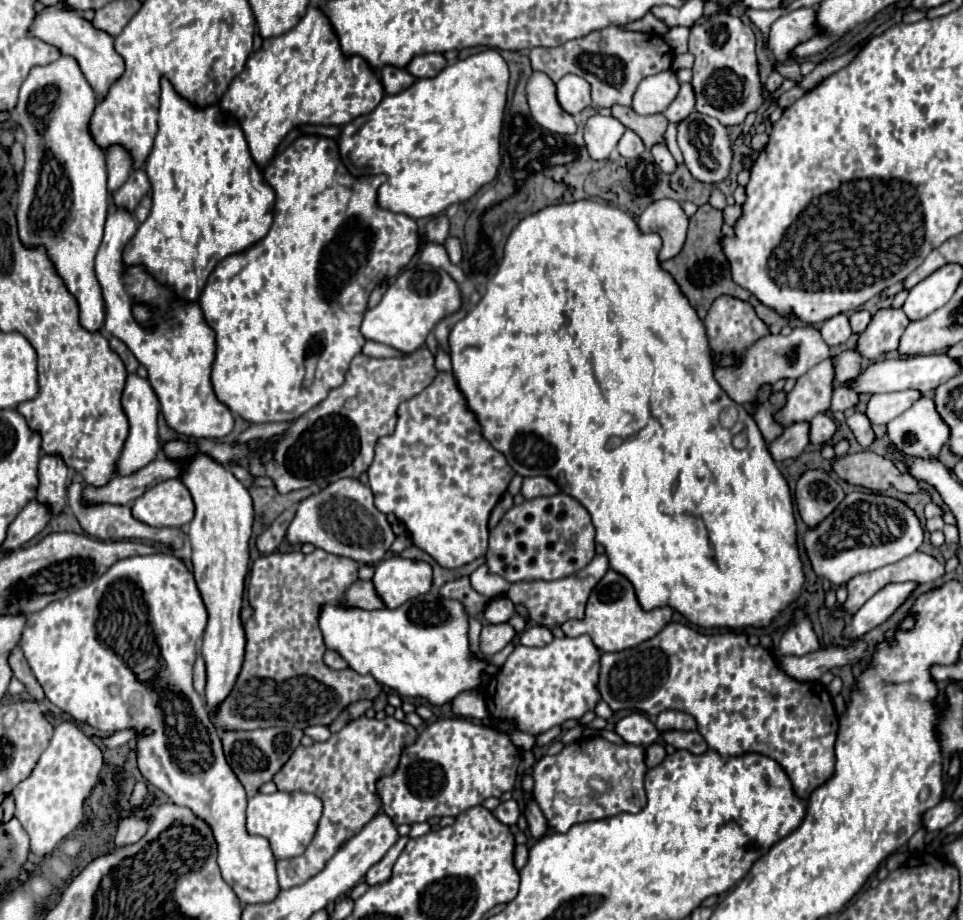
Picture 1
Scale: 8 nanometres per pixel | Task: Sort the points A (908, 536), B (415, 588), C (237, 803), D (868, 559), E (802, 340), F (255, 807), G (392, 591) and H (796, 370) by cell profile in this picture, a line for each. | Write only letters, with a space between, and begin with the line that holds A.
A D
B G
C
E H
F

